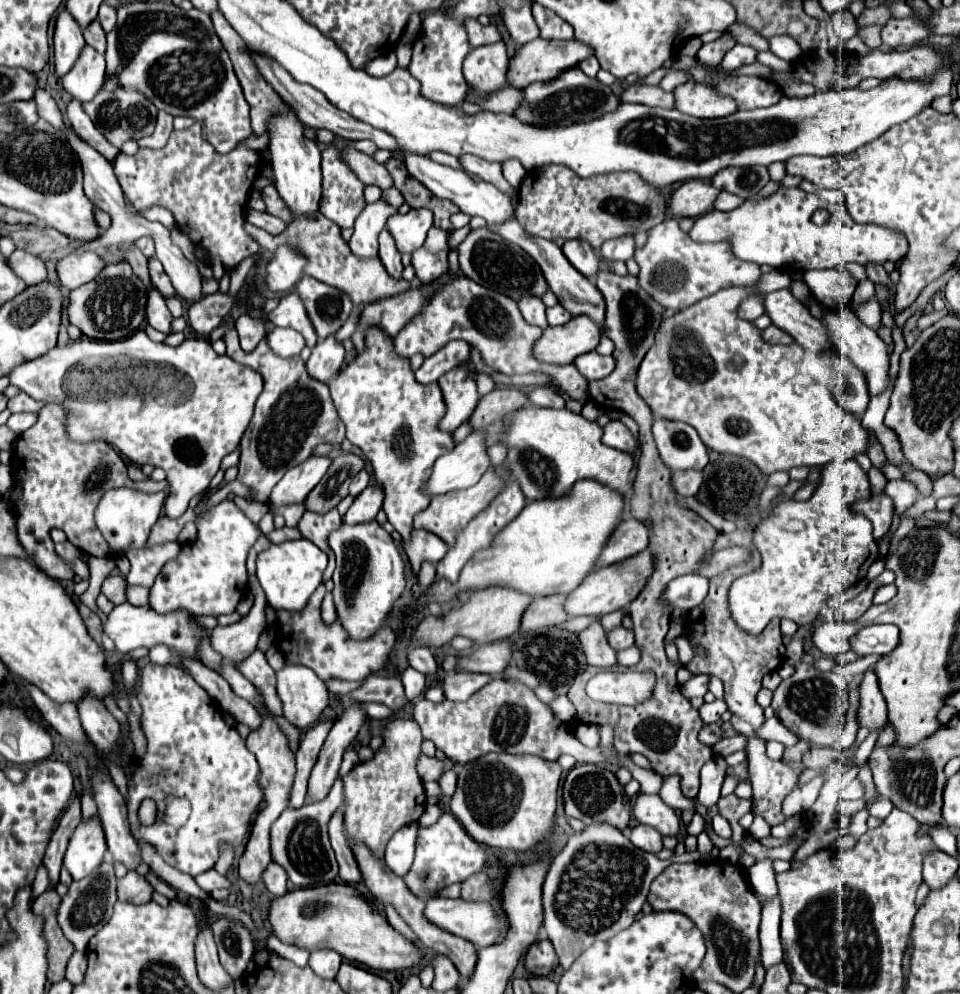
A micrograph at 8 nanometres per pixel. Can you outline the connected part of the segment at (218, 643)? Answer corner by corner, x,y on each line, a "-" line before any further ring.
249,575
249,591
255,595
255,603
241,621
221,627
217,625
211,631
213,649
229,663
239,665
257,649
257,639
265,629
265,593
259,587
255,575

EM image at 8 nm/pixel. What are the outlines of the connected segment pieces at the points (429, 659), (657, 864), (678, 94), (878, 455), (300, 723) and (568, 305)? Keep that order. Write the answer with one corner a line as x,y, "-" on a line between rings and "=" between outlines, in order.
417,647
413,651
409,651
409,665
417,671
421,671
423,675
435,675
439,665
435,661
435,657
431,655
429,649
423,649
423,647
=
601,823
601,825
587,825
583,831
573,833
573,835
567,839
567,843
563,845
563,849
555,855
555,859
553,859
551,867
549,867
549,873
547,873
547,877
545,877
545,883
543,883
543,907
545,907
545,921
543,921
543,927
545,927
547,935
549,935
549,941
555,945
555,951
557,951
557,957
559,957
561,967
563,967
563,969
569,969
571,963
573,963
587,947
591,947
597,937
599,937
599,941
605,941
605,939
617,935
619,931
627,929
627,927
635,921
635,917
639,915
639,911
641,911
641,907
643,907
643,903
645,903
645,899
647,899
647,895
649,895
649,885
651,885
651,881
653,881
669,863
671,863
671,859
665,859
665,861
663,861
663,859
659,859
659,857
653,855
653,853
645,853
645,851
637,849
637,847
629,841
629,837
627,837
625,833
621,833
621,829
615,829
613,825
605,825
605,823
=
693,81
679,85
673,91
673,95
675,95
675,109
693,117
713,119
737,111
737,103
733,99
719,97
707,85
697,85
=
868,431
871,439
869,441
869,447
867,448
866,455
872,462
872,465
878,469
881,469
886,461
886,456
884,454
882,445
875,439
875,436
871,431
=
285,665
277,671
277,693
283,701
283,715
301,729
317,723
329,705
325,681
303,665
=
511,219
511,221
507,221
507,223
499,225
499,227
489,227
489,229
495,231
495,233
499,233
503,239
507,239
507,241
519,245
525,253
529,253
529,255
537,261
537,265
541,267
541,271
543,271
543,275
545,275
545,279
547,279
549,289
559,297
559,303
561,303
571,315
587,315
587,317
591,317
593,321
597,321
599,325
605,321
605,299
601,297
601,291
599,291
585,275
577,273
577,271
571,267
571,263
565,259
565,255
563,255
563,251
561,251
561,247
559,247
557,243
547,241
547,239
541,239
541,237
533,237
533,235
525,233
523,227
521,227
515,219

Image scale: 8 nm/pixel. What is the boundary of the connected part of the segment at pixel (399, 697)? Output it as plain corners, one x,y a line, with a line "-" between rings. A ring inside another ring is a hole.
371,675
357,691
351,693
351,697
361,703
383,703
391,709
401,709
407,705
407,697
399,677

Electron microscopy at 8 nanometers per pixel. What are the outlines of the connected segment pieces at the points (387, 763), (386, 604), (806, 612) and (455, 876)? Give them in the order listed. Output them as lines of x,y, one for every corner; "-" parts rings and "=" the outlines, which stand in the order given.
395,719
383,729
383,745
371,761
355,765
345,777
343,825
351,841
363,843
375,857
383,857
387,841
405,825
415,823
427,805
423,781
417,775
415,761
421,753
421,729
411,719
=
367,521
365,525
343,523
341,529
329,535
329,547
337,555
333,573
337,615
353,639
367,639
385,623
391,605
405,589
405,563
401,553
391,535
377,521
=
847,463
847,467
853,467
855,471
847,469
847,475
843,475
837,483
833,483
833,491
815,491
811,499
807,501
783,501
779,507
773,509
771,517
761,521
753,533
753,545
761,553
761,567
753,573
747,573
733,581
729,589
729,609
735,619
735,623
745,629
749,635
759,635
765,625
773,619
791,619
797,625
813,623
821,611
821,607
847,587
853,587
859,583
869,567
879,559
879,545
871,535
871,525
865,521
865,517
857,517
849,505
861,497
869,497
871,487
867,473
859,467
859,463
=
443,811
437,823
429,827
417,827
415,861
413,861
411,871
405,877
405,883
417,897
427,901
433,897
433,891
465,881
473,873
481,871
485,861
487,861
485,849
477,841
473,841
473,837
469,837
465,827
453,817
453,813

